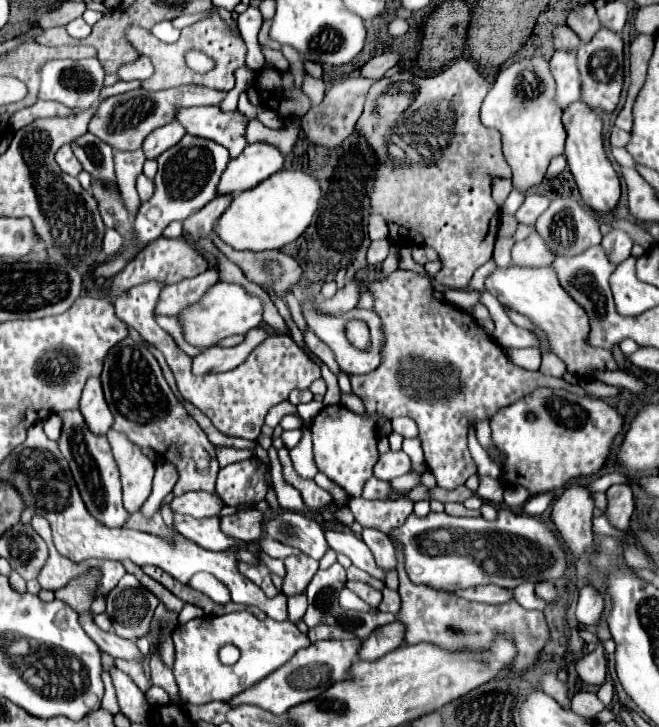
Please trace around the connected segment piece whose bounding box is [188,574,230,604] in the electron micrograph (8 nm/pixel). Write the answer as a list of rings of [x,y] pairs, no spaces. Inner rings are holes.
[[[196,574],[188,584],[192,588],[200,590],[202,594],[206,594],[208,598],[212,598],[218,604],[226,604],[228,602],[228,596],[230,596],[228,588],[222,582],[218,582],[216,578],[212,578],[210,574]]]

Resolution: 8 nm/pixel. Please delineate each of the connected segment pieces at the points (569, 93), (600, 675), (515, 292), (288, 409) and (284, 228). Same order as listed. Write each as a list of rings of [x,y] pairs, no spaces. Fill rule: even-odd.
[[[556,50],[550,60],[550,70],[558,84],[558,102],[560,106],[568,106],[580,100],[580,72],[578,72],[578,58],[576,50]]]
[[[580,630],[580,634],[582,634],[582,638],[586,640],[586,644],[594,642],[596,648],[594,648],[590,654],[586,654],[584,658],[578,660],[576,672],[578,672],[578,676],[582,678],[582,682],[592,684],[592,686],[600,686],[600,684],[604,682],[604,678],[606,678],[604,644],[602,644],[602,640],[600,640],[596,634],[592,634],[592,632],[588,632],[588,630]]]
[[[510,264],[506,268],[494,268],[494,272],[486,278],[484,290],[488,290],[492,296],[498,298],[500,304],[528,316],[550,340],[550,348],[558,358],[562,358],[568,366],[568,372],[578,378],[588,378],[592,370],[616,370],[616,362],[612,358],[610,350],[592,350],[592,346],[586,344],[588,336],[588,316],[558,284],[556,270],[552,266],[542,268],[530,268],[530,266],[518,266]]]
[[[288,400],[283,401],[286,403],[279,403],[276,406],[273,406],[267,413],[265,417],[265,424],[270,427],[277,426],[281,419],[287,414],[294,414],[294,416],[298,416],[298,412],[296,412],[296,406],[292,405]]]
[[[302,168],[280,170],[258,186],[234,196],[230,208],[218,218],[214,232],[236,250],[272,250],[294,242],[312,222],[322,198],[320,180]]]

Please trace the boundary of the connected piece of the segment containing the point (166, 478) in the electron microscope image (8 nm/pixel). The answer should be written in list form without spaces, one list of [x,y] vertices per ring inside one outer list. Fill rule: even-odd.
[[[158,458],[156,460],[156,476],[154,476],[154,490],[150,494],[150,498],[144,502],[142,506],[142,514],[144,516],[152,516],[158,508],[158,504],[162,502],[162,498],[172,492],[174,484],[178,480],[178,470],[172,462],[168,462],[166,458]]]

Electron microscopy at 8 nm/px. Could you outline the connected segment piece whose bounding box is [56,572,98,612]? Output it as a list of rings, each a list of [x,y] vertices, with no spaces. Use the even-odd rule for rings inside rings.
[[[92,572],[86,578],[80,578],[64,588],[60,588],[56,592],[56,598],[60,598],[62,602],[66,602],[70,608],[74,608],[76,612],[80,610],[90,610],[92,604],[92,588],[96,586],[98,580],[98,572]]]

